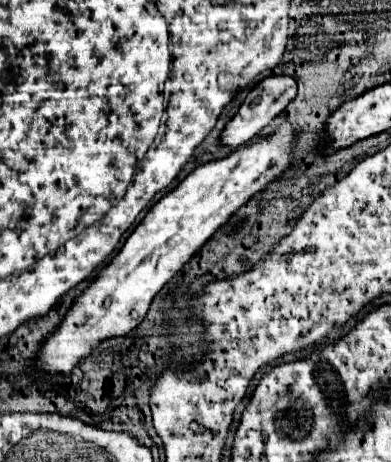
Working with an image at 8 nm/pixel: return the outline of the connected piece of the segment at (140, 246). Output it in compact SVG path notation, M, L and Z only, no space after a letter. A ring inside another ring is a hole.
M282 122L272 134L236 148L232 154L206 162L190 172L170 194L166 194L128 236L118 256L98 274L98 278L76 298L60 328L40 350L38 366L46 372L70 374L70 370L98 342L112 336L126 336L146 316L154 296L182 266L224 226L234 210L264 192L276 178L292 166L292 152L300 138L292 122Z

